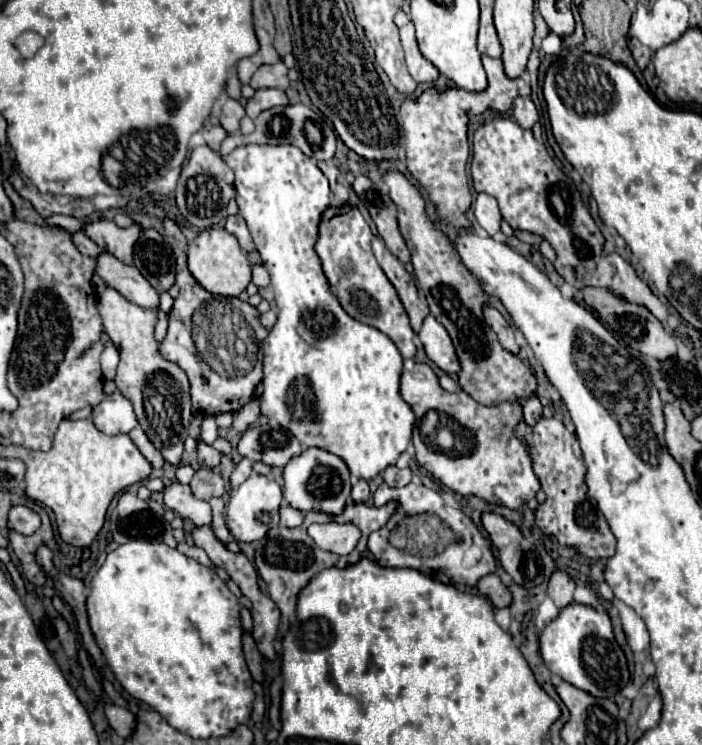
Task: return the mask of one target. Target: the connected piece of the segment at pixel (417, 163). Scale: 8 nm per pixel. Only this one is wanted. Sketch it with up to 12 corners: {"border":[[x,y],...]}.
{"border":[[483,56],[483,94],[425,90],[397,116],[407,170],[447,224],[471,206],[471,114],[531,94]]}

